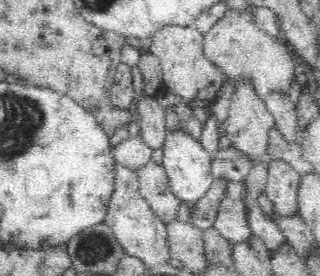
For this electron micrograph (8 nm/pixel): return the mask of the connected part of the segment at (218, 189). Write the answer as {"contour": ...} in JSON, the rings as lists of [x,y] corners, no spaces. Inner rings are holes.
{"contour":[[[215,179],[206,195],[198,197],[189,205],[190,223],[194,224],[200,231],[212,227],[218,203],[226,197],[227,179]]]}

